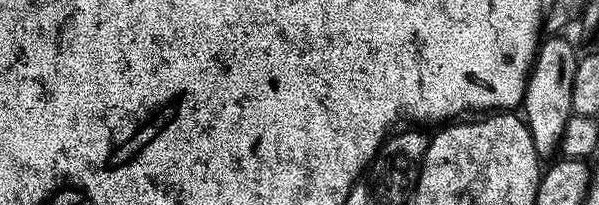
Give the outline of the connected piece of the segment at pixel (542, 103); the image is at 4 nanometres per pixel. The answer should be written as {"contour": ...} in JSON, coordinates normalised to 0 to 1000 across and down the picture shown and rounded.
{"contour":[[[940,171],[915,176],[900,224],[893,298],[881,356],[878,454],[870,517],[891,727],[902,780],[913,785],[932,741],[943,600],[957,561],[955,434],[967,293],[955,210]]]}

